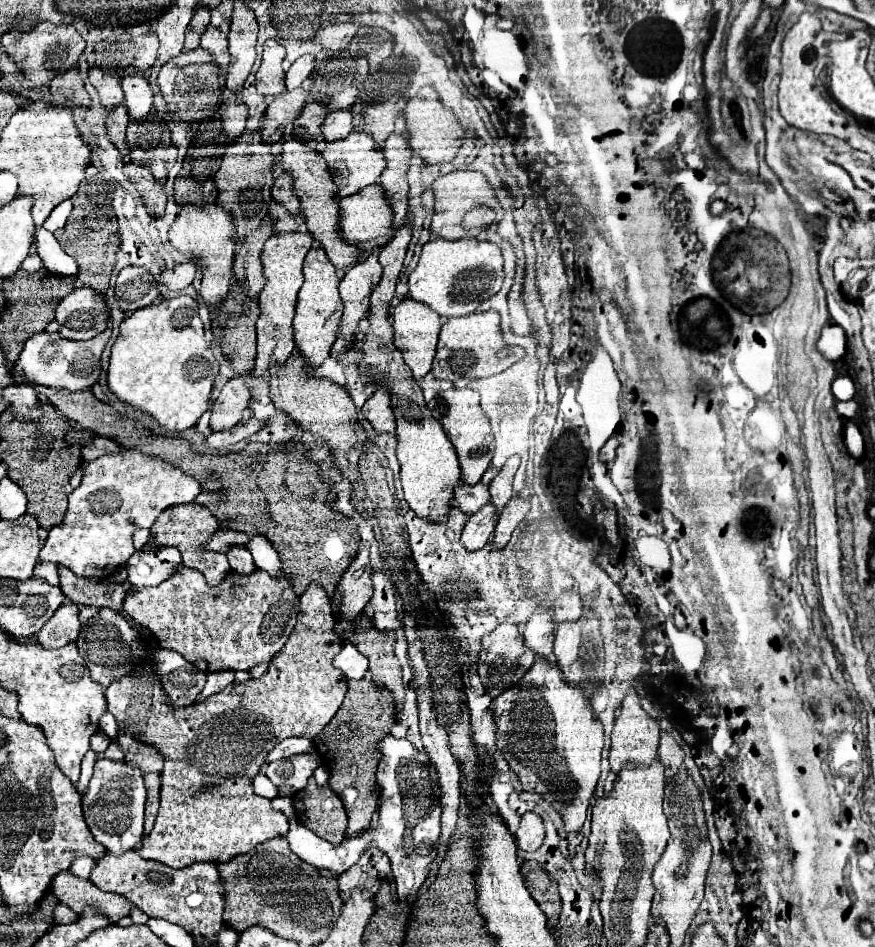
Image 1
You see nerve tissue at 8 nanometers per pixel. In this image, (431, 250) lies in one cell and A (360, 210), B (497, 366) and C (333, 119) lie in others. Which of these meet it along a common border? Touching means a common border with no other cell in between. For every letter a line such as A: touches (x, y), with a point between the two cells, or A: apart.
A: apart
B: touches (462, 316)
C: apart

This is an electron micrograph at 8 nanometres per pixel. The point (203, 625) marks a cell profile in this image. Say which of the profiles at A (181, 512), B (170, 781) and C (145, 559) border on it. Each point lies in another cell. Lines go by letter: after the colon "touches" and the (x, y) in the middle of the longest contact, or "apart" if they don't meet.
A: touches (204, 575)
B: touches (290, 633)
C: touches (156, 585)

